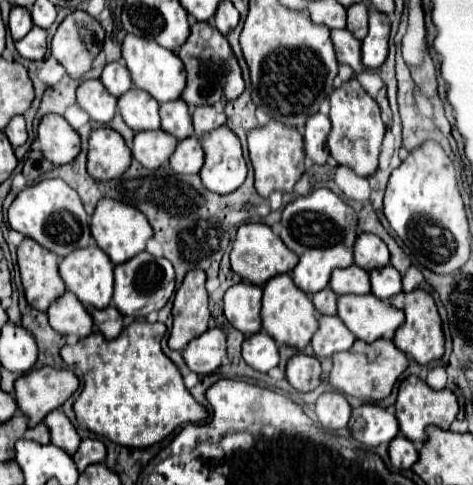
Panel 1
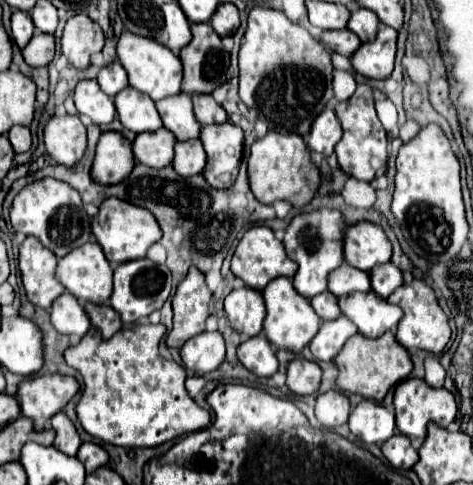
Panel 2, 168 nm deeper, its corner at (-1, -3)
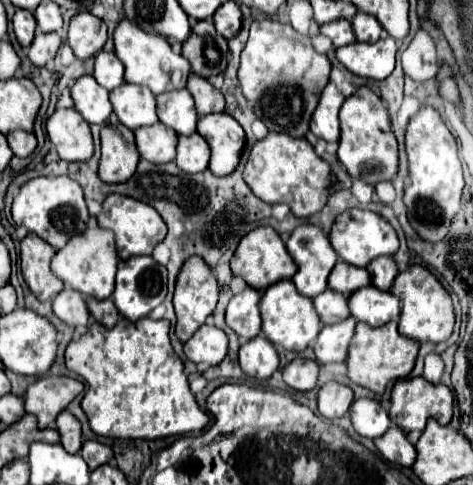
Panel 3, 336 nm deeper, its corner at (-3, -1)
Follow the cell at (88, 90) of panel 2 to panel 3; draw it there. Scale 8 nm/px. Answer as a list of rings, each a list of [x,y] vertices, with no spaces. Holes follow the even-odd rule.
[[[81,76],[71,86],[75,108],[89,124],[105,124],[113,112],[109,92],[97,84],[93,76]]]

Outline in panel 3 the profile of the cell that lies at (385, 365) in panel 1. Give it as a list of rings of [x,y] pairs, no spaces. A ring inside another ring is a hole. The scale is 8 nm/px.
[[[357,322],[355,338],[349,346],[349,378],[351,382],[373,390],[375,394],[383,394],[385,386],[397,378],[407,378],[415,366],[415,358],[419,352],[419,342],[411,338],[403,338],[397,332],[397,322],[387,322],[387,326],[371,328],[365,322]]]

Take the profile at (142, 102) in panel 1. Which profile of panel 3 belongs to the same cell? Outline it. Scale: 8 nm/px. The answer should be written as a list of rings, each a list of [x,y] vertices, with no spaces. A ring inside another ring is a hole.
[[[123,82],[109,92],[109,100],[119,122],[131,130],[155,124],[159,120],[155,114],[155,96],[151,94],[151,90],[147,90],[147,86]]]

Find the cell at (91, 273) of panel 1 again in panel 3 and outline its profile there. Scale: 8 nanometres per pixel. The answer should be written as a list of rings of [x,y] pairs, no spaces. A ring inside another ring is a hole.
[[[99,226],[87,228],[83,234],[75,234],[75,238],[67,242],[67,246],[55,252],[51,260],[51,270],[57,278],[61,278],[67,286],[81,292],[83,296],[93,296],[97,300],[109,298],[115,288],[115,272],[117,272],[115,236]]]

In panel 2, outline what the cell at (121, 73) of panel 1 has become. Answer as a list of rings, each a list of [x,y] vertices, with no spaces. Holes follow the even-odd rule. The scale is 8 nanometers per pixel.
[[[111,62],[111,64],[107,64],[105,68],[101,68],[101,72],[99,72],[99,76],[97,76],[97,82],[99,82],[99,86],[101,86],[101,90],[103,92],[107,92],[107,96],[115,96],[117,92],[121,92],[123,88],[127,88],[129,86],[129,82],[127,82],[127,72],[125,72],[125,68],[121,66],[121,62]]]

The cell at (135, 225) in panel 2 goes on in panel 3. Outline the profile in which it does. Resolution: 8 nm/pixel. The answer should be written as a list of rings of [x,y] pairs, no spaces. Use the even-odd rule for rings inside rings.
[[[111,194],[105,198],[103,212],[97,216],[97,220],[99,220],[101,228],[115,232],[117,252],[119,252],[119,258],[123,258],[123,260],[131,258],[131,256],[139,256],[139,254],[151,254],[153,248],[167,234],[167,226],[163,222],[163,218],[159,218],[157,210],[153,210],[151,206],[147,206],[135,198],[127,198],[121,194]]]

